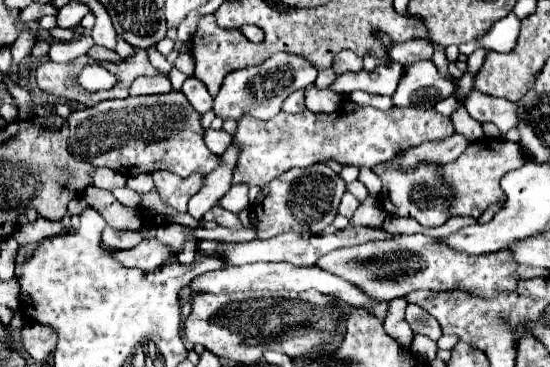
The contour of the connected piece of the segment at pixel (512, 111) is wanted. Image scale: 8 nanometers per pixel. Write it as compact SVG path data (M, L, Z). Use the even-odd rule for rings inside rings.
M472 90L466 100L466 108L468 114L480 124L494 122L500 134L506 134L510 128L518 124L518 104L504 98L490 98L482 92Z

